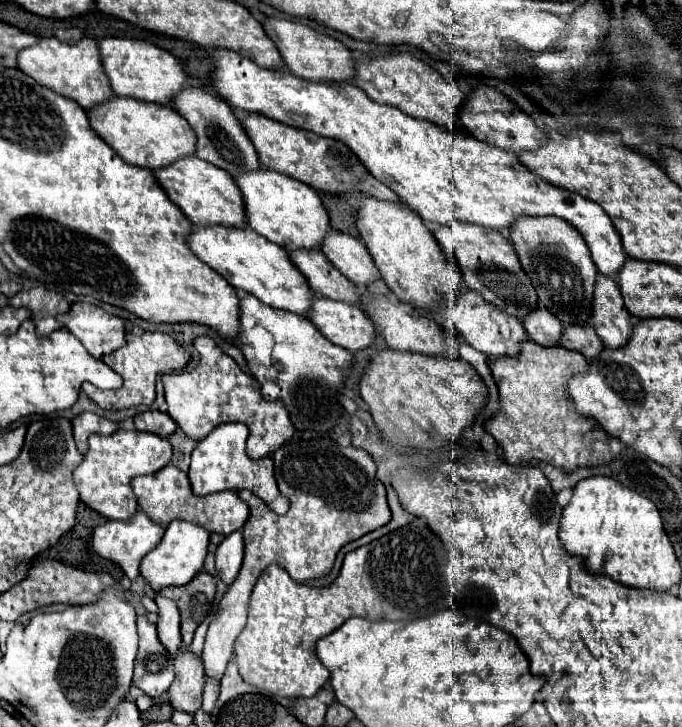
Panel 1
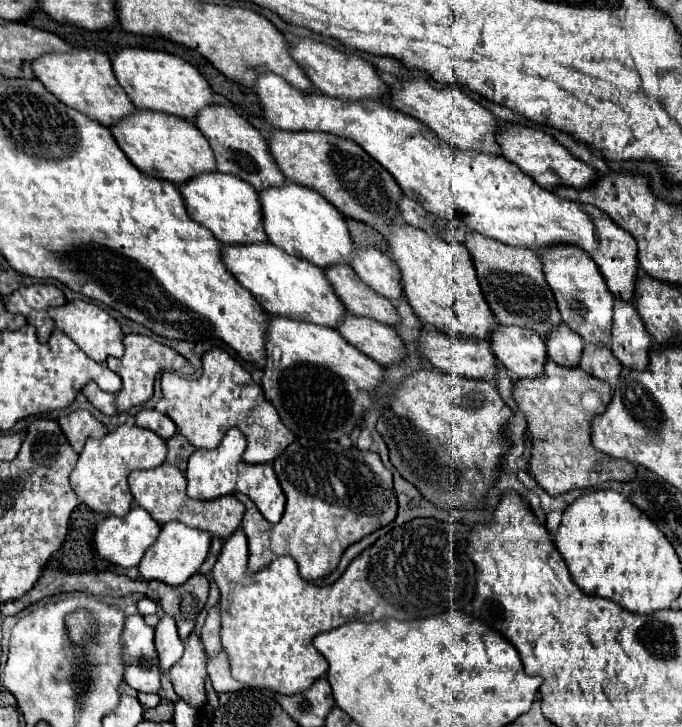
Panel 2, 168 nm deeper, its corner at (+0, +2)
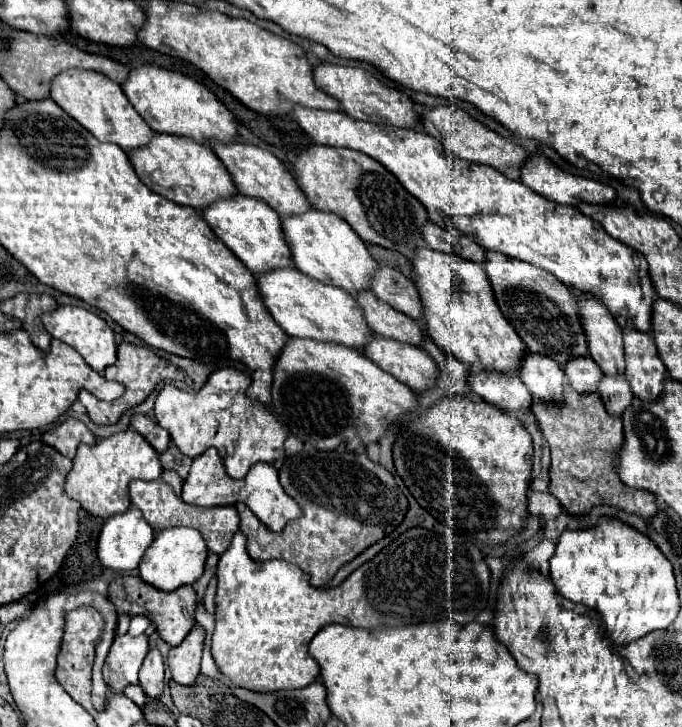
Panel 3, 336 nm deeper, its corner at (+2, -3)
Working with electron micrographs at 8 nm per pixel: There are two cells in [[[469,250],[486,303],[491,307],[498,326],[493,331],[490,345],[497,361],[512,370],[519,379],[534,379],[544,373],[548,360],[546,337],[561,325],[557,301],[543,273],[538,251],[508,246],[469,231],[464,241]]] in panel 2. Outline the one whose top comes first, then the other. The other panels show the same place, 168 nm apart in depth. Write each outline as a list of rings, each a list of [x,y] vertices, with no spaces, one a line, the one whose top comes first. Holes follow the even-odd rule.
[[[473,231],[467,233],[464,246],[473,258],[483,295],[497,323],[533,330],[543,339],[561,325],[557,301],[543,273],[538,251],[508,246]]]
[[[498,324],[490,339],[491,349],[497,361],[505,369],[512,370],[519,379],[534,379],[544,373],[545,363],[548,360],[546,352],[546,339],[526,328],[518,326],[504,326]]]

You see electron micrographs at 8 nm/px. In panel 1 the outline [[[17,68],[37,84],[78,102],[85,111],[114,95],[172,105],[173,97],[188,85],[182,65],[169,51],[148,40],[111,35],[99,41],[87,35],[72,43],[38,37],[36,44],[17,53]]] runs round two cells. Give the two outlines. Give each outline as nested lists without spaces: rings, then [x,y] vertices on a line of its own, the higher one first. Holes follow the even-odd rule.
[[[91,35],[72,43],[55,37],[38,37],[36,44],[17,53],[17,68],[37,84],[78,102],[85,111],[114,96],[102,66],[97,41]]]
[[[108,35],[97,41],[97,45],[114,95],[172,105],[173,97],[188,85],[186,73],[175,55],[148,40]]]

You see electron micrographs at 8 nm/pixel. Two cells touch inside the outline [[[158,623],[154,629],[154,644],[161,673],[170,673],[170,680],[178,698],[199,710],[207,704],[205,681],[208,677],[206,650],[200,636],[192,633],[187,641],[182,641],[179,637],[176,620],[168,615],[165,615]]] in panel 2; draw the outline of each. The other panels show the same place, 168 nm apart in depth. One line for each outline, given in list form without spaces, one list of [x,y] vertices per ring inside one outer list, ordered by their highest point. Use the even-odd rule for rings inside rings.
[[[165,615],[154,629],[154,644],[161,673],[168,673],[184,652],[184,641],[179,637],[176,620]]]
[[[192,633],[187,641],[184,641],[184,652],[180,660],[168,670],[170,680],[175,689],[175,693],[180,700],[185,700],[195,709],[204,707],[206,703],[205,681],[208,677],[206,670],[206,650],[200,640],[200,636]]]

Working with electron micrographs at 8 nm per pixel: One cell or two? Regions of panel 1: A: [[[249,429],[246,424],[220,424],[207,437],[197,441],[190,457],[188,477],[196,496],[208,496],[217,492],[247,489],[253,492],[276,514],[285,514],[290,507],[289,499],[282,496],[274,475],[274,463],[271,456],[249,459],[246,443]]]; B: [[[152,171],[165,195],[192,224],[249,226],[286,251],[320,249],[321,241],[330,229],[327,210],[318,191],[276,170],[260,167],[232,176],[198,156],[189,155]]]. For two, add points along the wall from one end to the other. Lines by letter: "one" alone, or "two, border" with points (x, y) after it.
A: one
B: two, border (233, 176), (233, 181), (241, 194), (244, 223), (246, 225)

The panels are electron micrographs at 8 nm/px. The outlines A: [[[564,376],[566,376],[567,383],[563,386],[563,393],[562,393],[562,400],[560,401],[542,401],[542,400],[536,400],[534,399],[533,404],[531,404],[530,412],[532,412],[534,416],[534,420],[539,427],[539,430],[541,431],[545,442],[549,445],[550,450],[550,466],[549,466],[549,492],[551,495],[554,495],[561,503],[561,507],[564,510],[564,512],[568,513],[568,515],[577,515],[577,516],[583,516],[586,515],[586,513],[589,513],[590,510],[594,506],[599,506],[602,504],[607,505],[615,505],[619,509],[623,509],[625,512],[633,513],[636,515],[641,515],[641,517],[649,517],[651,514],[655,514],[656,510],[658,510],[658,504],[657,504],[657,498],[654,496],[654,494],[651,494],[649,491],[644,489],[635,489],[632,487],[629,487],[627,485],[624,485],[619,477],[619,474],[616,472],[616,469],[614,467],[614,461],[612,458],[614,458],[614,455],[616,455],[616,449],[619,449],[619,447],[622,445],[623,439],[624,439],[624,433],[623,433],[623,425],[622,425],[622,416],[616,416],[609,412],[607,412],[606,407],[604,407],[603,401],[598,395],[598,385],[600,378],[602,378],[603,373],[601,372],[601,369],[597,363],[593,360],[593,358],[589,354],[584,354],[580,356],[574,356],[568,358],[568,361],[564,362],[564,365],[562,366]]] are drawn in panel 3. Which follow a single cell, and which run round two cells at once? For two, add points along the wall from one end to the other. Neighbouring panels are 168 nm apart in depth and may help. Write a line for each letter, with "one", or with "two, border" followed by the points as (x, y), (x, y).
A: two, border (567, 383), (579, 392), (597, 393)

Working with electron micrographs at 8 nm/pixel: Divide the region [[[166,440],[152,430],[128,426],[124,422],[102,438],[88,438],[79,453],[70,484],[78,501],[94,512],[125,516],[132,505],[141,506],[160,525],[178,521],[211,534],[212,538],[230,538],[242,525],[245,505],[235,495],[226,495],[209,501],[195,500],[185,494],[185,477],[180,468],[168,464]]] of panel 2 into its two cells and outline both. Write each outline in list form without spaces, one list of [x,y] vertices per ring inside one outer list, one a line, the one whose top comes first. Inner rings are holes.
[[[124,422],[102,438],[88,438],[79,453],[70,484],[78,501],[94,512],[106,515],[125,516],[134,505],[133,495],[128,487],[128,477],[135,470],[153,469],[161,466],[167,456],[166,440],[162,440],[152,430],[140,426],[128,426]]]
[[[164,462],[153,469],[135,470],[128,477],[128,487],[134,503],[149,512],[151,518],[160,525],[178,521],[199,528],[211,534],[212,538],[230,538],[233,532],[242,525],[245,505],[235,495],[226,495],[209,501],[195,500],[185,494],[185,477],[180,468]]]

